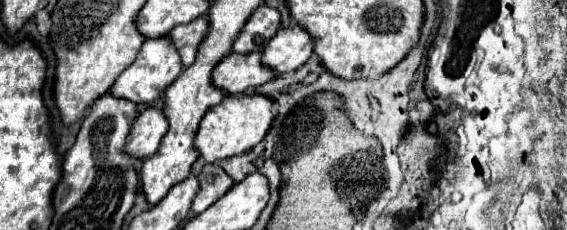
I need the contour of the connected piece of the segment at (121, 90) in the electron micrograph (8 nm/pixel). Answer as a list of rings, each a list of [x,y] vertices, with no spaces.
[[[167,37],[163,39],[147,39],[137,55],[137,59],[133,61],[133,65],[129,65],[119,79],[113,83],[111,87],[111,95],[117,99],[127,99],[135,105],[139,103],[153,103],[157,97],[161,97],[161,93],[181,75],[183,65],[179,59],[179,53],[175,51],[175,47],[171,47],[171,41]]]

